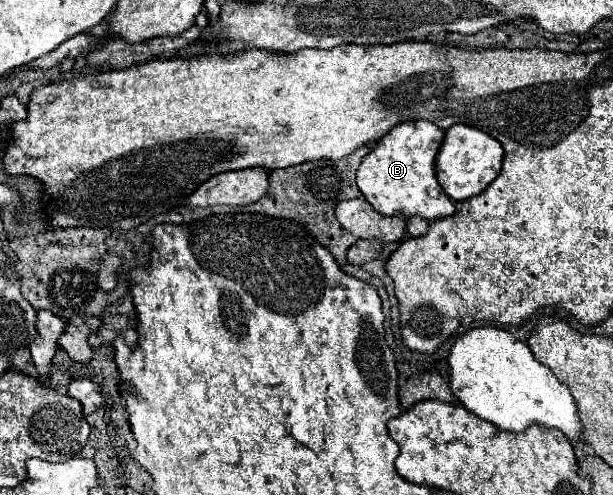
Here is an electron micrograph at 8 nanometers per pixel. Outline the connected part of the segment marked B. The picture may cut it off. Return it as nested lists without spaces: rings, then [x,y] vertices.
[[[406,121],[394,127],[388,135],[378,141],[356,173],[360,193],[368,203],[382,215],[404,215],[424,217],[436,221],[454,215],[454,201],[444,193],[436,179],[436,155],[442,147],[444,131],[430,121]]]

